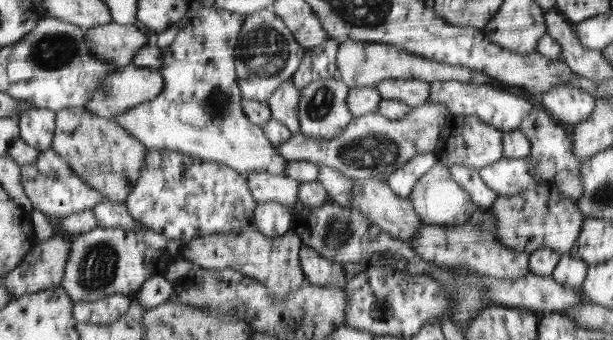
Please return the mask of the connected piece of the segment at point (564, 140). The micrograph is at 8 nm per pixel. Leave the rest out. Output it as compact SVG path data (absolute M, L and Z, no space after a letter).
M543 107L533 108L519 124L519 131L523 133L531 144L531 159L533 164L536 164L537 181L539 184L551 185L554 177L559 171L569 171L576 174L576 177L583 177L580 171L581 162L573 155L571 149L570 128L553 119L553 116L547 113Z

